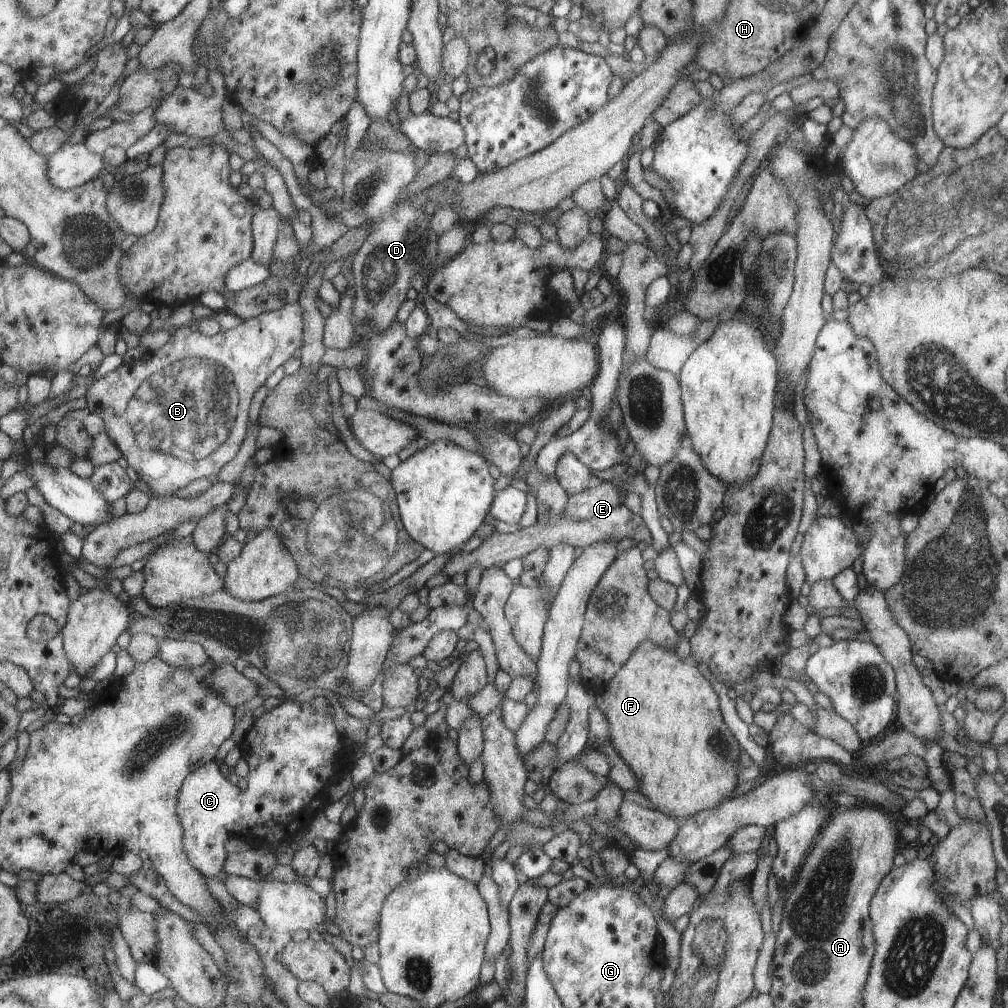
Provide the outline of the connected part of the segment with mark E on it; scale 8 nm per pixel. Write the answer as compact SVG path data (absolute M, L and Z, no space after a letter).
M597 481L590 488L579 493L569 495L565 516L555 523L538 523L519 529L511 533L501 533L496 531L489 537L484 538L483 543L470 552L460 550L454 554L444 565L441 574L449 578L445 584L434 587L429 592L429 607L433 610L438 607L461 605L472 598L467 586L459 586L452 583L454 574L466 574L472 567L487 569L490 567L502 567L513 558L522 558L525 554L544 547L550 550L559 544L569 544L570 546L586 548L591 544L604 541L620 541L622 538L634 538L638 543L646 542L649 546L652 537L643 518L630 511L623 501L621 488L612 481Z

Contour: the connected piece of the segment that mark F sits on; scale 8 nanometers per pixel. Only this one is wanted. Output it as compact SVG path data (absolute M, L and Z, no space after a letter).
M644 641L630 655L630 659L625 663L623 668L608 683L606 692L602 692L602 696L595 699L594 706L603 711L607 717L607 721L610 723L609 741L616 749L616 752L623 758L623 761L630 767L630 770L636 775L637 781L639 782L638 790L652 804L654 809L680 821L684 821L688 817L694 817L696 813L708 809L715 809L717 806L722 805L724 801L730 800L733 796L732 794L734 794L734 790L736 790L736 786L740 784L737 764L740 752L744 750L741 748L734 734L732 734L732 731L726 726L726 722L724 722L724 716L722 716L720 708L720 695L716 694L710 682L702 676L702 673L692 661L684 661L678 658L674 652L660 648L653 642Z

